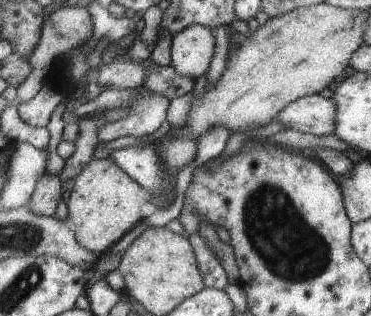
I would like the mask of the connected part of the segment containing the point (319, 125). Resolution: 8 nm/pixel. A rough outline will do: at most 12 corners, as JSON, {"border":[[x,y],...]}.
{"border":[[300,98],[279,114],[289,129],[336,134],[336,100]]}

